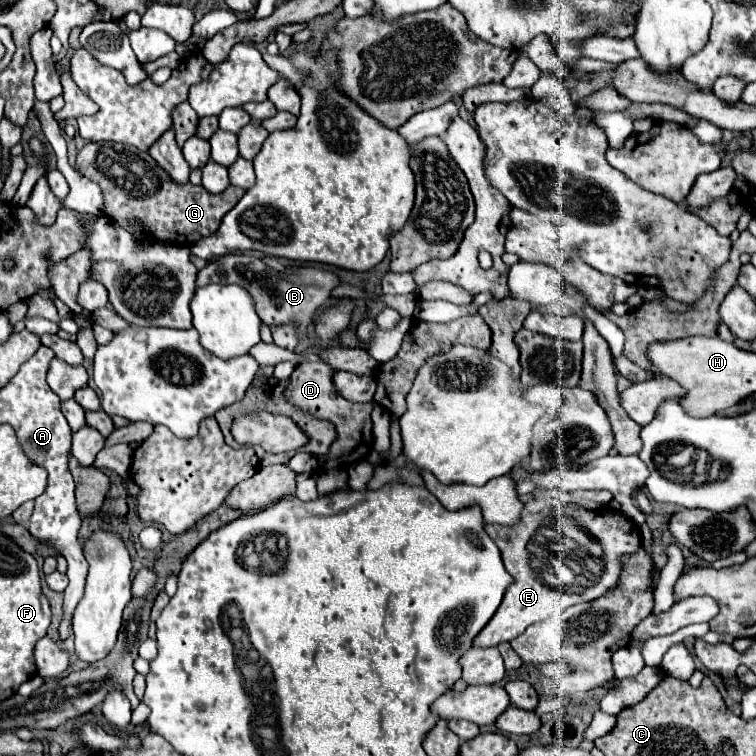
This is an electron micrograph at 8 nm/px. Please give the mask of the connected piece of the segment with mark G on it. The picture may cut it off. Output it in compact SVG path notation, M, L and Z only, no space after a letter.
M88 142L76 156L76 168L82 176L102 188L104 216L126 230L132 230L132 222L142 222L144 230L154 236L154 240L178 246L192 246L200 238L214 234L222 218L244 196L244 190L236 186L228 186L222 194L210 194L202 186L194 186L190 182L178 186L166 176L160 180L160 172L164 170L148 152L138 152L138 148L118 142Z

